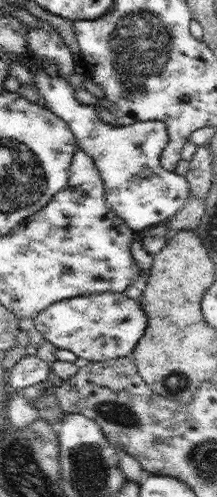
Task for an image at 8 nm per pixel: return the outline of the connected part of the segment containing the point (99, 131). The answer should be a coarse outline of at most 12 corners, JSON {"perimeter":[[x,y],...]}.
{"perimeter":[[30,68],[46,107],[94,159],[106,203],[139,232],[191,191],[160,162],[166,123],[106,123],[64,75]]}

